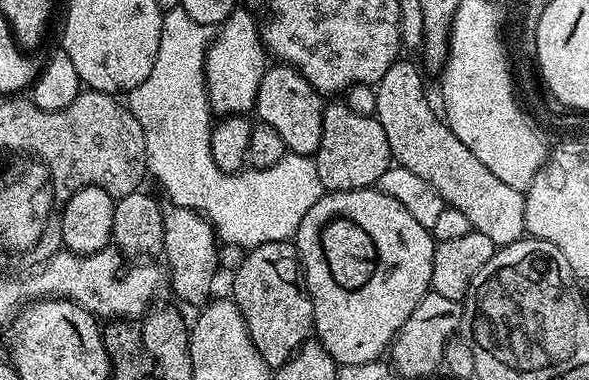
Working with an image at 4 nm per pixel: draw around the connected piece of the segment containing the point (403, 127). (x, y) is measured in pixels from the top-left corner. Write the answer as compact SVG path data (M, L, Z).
M404 62L390 65L375 84L378 97L375 116L382 129L386 129L386 141L390 141L395 166L410 169L415 176L432 185L447 206L460 210L469 219L473 231L490 237L497 248L525 238L524 191L506 185L506 181L498 181L498 177L494 177L494 173L458 141L437 108L435 111L431 101L424 96L424 79L419 69Z

